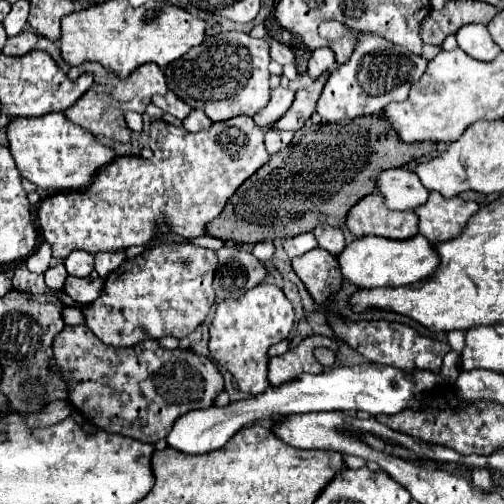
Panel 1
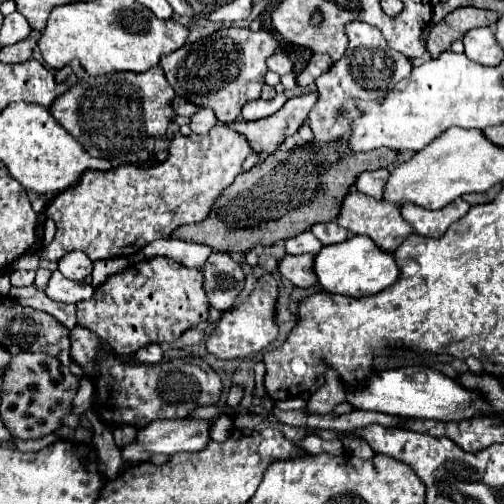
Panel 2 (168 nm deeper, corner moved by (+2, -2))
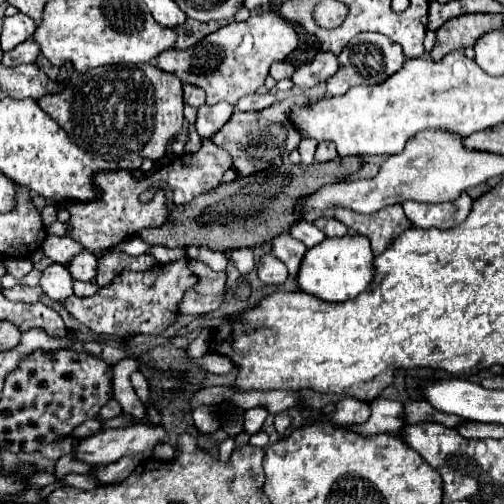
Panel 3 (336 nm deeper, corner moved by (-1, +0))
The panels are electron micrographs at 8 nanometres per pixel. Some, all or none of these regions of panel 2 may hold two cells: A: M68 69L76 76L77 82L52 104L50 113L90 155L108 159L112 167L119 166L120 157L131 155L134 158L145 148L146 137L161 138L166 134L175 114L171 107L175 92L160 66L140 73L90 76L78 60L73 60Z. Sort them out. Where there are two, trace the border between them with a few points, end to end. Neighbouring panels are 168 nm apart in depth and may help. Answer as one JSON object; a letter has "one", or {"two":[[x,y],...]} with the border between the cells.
{"A":"one"}

